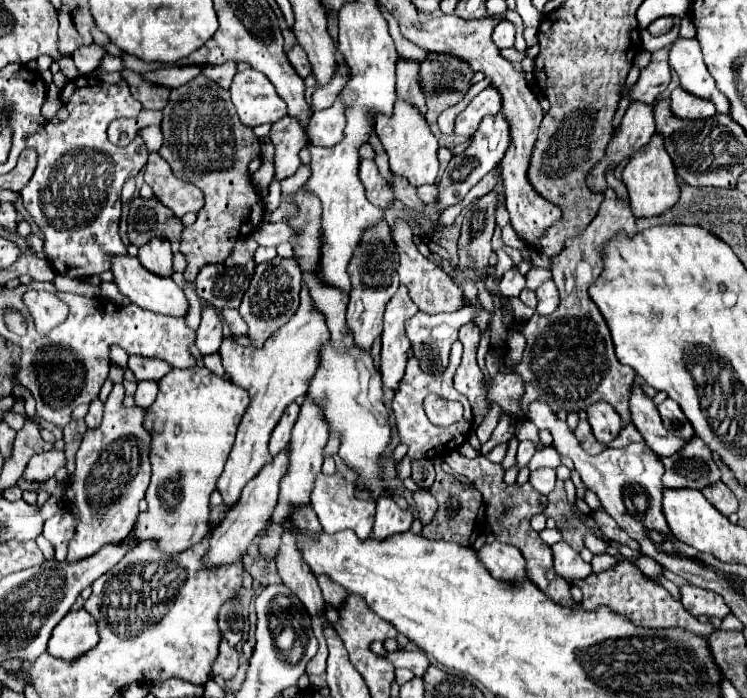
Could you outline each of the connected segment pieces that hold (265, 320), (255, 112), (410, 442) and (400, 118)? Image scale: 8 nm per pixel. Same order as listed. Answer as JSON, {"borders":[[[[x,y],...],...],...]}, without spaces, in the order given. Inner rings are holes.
{"borders":[[[[274,258],[272,262],[264,262],[256,266],[256,272],[252,276],[250,288],[246,290],[242,304],[240,304],[240,314],[248,324],[248,338],[254,348],[264,346],[264,342],[270,338],[272,332],[276,332],[284,322],[296,314],[300,304],[300,268],[298,262],[288,258]]],[[[254,68],[234,76],[230,94],[240,120],[250,128],[274,124],[286,116],[284,100],[278,96],[272,82]]],[[[456,340],[456,342],[452,344],[452,350],[450,350],[450,362],[448,362],[448,366],[446,366],[446,370],[444,370],[442,376],[432,376],[432,374],[420,370],[420,364],[416,362],[414,356],[408,360],[406,376],[404,376],[404,380],[400,382],[400,390],[396,392],[396,396],[394,396],[394,400],[392,400],[392,410],[394,410],[394,418],[396,418],[396,428],[398,428],[400,440],[402,440],[402,444],[406,444],[406,446],[410,448],[408,454],[412,456],[412,460],[414,460],[414,458],[424,458],[424,456],[426,456],[426,458],[446,456],[448,452],[454,452],[456,448],[460,448],[460,446],[466,442],[468,434],[470,434],[470,424],[472,424],[470,402],[468,402],[468,398],[464,398],[462,394],[458,394],[458,392],[454,390],[454,386],[452,386],[454,372],[456,372],[456,368],[460,366],[460,356],[462,356],[462,342]],[[430,392],[436,392],[436,394],[440,394],[442,398],[448,398],[448,400],[458,400],[458,402],[462,402],[462,406],[464,406],[464,420],[462,420],[460,424],[452,424],[452,426],[448,426],[448,428],[434,426],[434,424],[428,420],[428,416],[426,416],[426,412],[424,412],[424,408],[422,408],[422,402],[424,402],[424,398],[426,398]]],[[[398,100],[394,106],[394,114],[388,116],[378,116],[376,120],[376,134],[390,158],[390,170],[394,176],[406,178],[412,186],[422,186],[422,184],[434,184],[438,178],[438,140],[430,132],[428,122],[420,116],[420,112]]]]}

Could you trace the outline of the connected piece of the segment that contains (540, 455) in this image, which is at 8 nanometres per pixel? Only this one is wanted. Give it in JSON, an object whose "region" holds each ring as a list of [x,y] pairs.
{"region":[[[550,446],[550,448],[544,448],[544,450],[536,452],[528,466],[530,466],[530,470],[536,470],[536,468],[540,468],[540,466],[558,468],[558,466],[562,466],[562,458],[560,458],[560,454],[556,452],[556,448]]]}

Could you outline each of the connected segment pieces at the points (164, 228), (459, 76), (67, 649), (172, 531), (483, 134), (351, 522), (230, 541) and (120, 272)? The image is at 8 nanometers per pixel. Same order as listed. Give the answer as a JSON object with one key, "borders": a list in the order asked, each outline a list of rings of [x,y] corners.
{"borders":[[[[134,198],[128,214],[128,240],[136,248],[148,244],[154,236],[168,238],[172,250],[180,248],[180,232],[184,230],[182,220],[172,214],[158,198]]],[[[428,52],[428,56],[420,62],[420,88],[424,96],[430,98],[434,92],[460,92],[466,94],[472,88],[474,72],[460,58],[452,58],[452,54],[436,54]]],[[[82,608],[68,612],[68,618],[56,626],[48,642],[48,654],[74,662],[98,644],[96,620]]],[[[192,366],[188,370],[172,368],[160,382],[158,382],[158,396],[152,406],[146,408],[144,428],[152,434],[150,442],[150,464],[152,464],[152,480],[146,490],[148,512],[140,514],[134,536],[136,542],[156,538],[158,548],[168,554],[176,554],[188,550],[190,546],[204,540],[210,526],[210,508],[208,500],[210,494],[216,490],[216,480],[220,478],[226,458],[232,450],[232,442],[236,436],[236,428],[250,404],[248,392],[236,386],[232,380],[220,378],[206,370],[204,366]]],[[[498,112],[494,116],[484,116],[478,130],[472,136],[470,146],[462,154],[454,156],[450,160],[448,168],[444,170],[444,174],[438,182],[438,190],[440,190],[438,204],[452,206],[456,202],[462,202],[462,198],[468,194],[468,190],[472,186],[476,186],[490,170],[494,170],[502,162],[508,146],[510,146],[510,126],[508,126],[508,120],[504,118],[504,114]]],[[[318,474],[310,498],[312,498],[312,508],[318,514],[318,520],[320,520],[320,524],[322,524],[322,528],[324,528],[326,534],[334,534],[334,532],[350,528],[350,530],[356,532],[356,536],[360,540],[368,540],[370,538],[372,526],[374,526],[376,504],[374,502],[358,500],[354,496],[354,482],[342,480],[338,474],[332,474],[332,476]]],[[[282,450],[270,464],[266,464],[260,474],[250,480],[246,484],[246,488],[242,490],[240,502],[226,514],[226,518],[220,522],[220,526],[216,526],[216,530],[212,532],[210,538],[210,552],[206,556],[206,564],[208,566],[222,566],[222,564],[230,564],[236,562],[246,548],[250,546],[250,542],[258,536],[258,532],[268,524],[272,510],[276,508],[278,502],[278,490],[280,490],[280,480],[286,474],[288,468],[288,450]]],[[[122,256],[122,258],[114,258],[112,260],[112,272],[114,272],[114,282],[120,288],[120,292],[134,302],[136,306],[142,306],[144,310],[156,312],[156,314],[166,314],[166,316],[186,316],[188,314],[188,298],[184,296],[182,288],[172,280],[172,278],[162,278],[156,276],[152,272],[148,272],[138,258],[132,256]]]]}

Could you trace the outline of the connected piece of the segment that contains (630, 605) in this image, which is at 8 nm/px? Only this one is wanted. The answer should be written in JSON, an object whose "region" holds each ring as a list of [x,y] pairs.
{"region":[[[622,558],[618,560],[618,564],[614,564],[612,568],[600,572],[600,574],[590,574],[588,578],[580,580],[580,582],[572,582],[574,586],[578,586],[582,592],[584,592],[584,598],[582,598],[582,606],[586,610],[594,610],[598,606],[608,606],[612,608],[614,612],[620,612],[624,614],[628,620],[632,620],[634,624],[638,626],[644,626],[644,628],[674,628],[674,626],[680,626],[680,628],[686,628],[686,630],[692,630],[704,638],[708,638],[712,634],[712,624],[710,622],[698,622],[692,614],[688,614],[684,610],[684,606],[674,600],[670,596],[670,592],[648,580],[634,562]]]}

